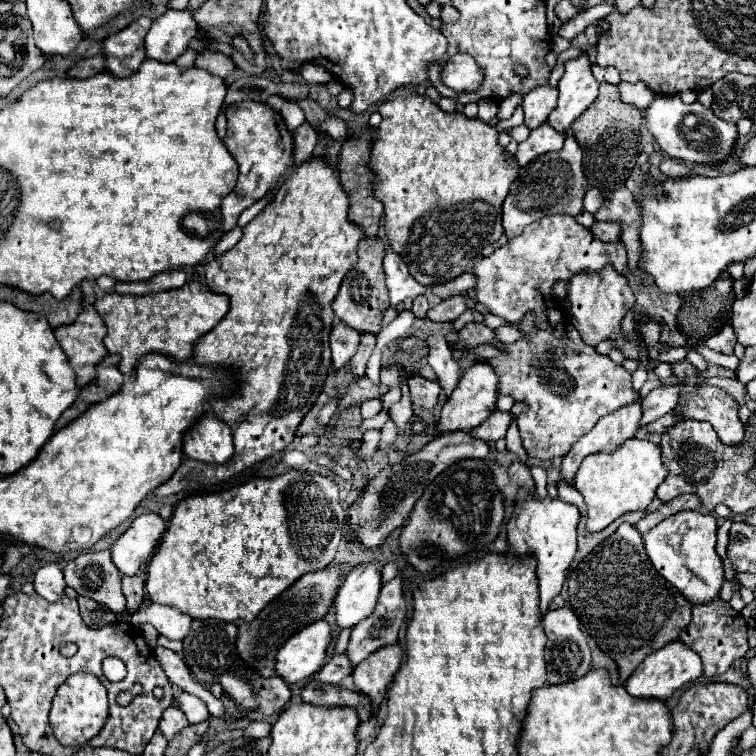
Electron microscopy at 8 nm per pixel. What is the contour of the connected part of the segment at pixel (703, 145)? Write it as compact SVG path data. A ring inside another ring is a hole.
M657 94L646 110L646 126L652 132L654 140L670 158L684 160L690 164L708 164L712 168L722 164L734 152L734 146L738 140L736 124L726 124L724 120L718 120L710 108L698 102L684 104L678 95ZM690 114L696 116L698 120L686 122L684 118Z

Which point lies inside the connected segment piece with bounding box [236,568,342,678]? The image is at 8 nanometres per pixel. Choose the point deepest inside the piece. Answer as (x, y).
(258, 641)

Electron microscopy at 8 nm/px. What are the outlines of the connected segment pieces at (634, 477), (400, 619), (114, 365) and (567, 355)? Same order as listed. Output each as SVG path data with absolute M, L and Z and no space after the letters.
M630 438L614 454L588 456L576 474L576 490L584 496L588 506L586 528L590 532L600 532L626 512L646 510L654 500L656 488L662 484L666 474L668 468L662 462L660 446L648 440Z
M392 578L388 584L382 586L374 612L366 620L356 624L352 628L352 632L350 632L350 642L348 642L348 648L346 648L346 656L348 656L350 664L352 664L352 668L356 668L362 660L366 660L372 652L376 652L376 650L380 650L384 646L396 644L400 626L404 624L404 618L406 618L406 600L402 596L402 580Z
M110 354L108 358L102 360L102 364L98 364L96 370L98 370L98 376L100 378L96 378L90 386L86 386L86 388L80 390L78 400L56 422L56 430L64 428L66 424L70 424L78 416L82 416L92 404L98 404L98 402L110 398L112 394L116 394L122 388L124 376L118 370L118 362L120 362L120 356Z
M560 214L526 226L520 236L510 238L508 244L474 264L476 300L484 304L490 314L516 326L530 312L536 322L534 334L524 332L522 340L500 348L502 356L486 360L498 374L498 394L512 396L514 402L526 404L526 410L518 414L518 428L522 446L532 458L552 460L566 456L572 444L582 438L582 434L588 434L602 416L636 402L640 396L632 386L630 372L584 344L552 296L554 282L570 280L574 274L586 270L600 272L606 266L612 266L622 276L630 274L624 244L600 242L572 216Z

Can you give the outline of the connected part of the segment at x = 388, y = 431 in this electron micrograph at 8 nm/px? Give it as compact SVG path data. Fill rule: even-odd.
M388 420L382 428L382 442L380 446L388 446L388 444L394 444L394 440L398 437L398 429L392 420Z

